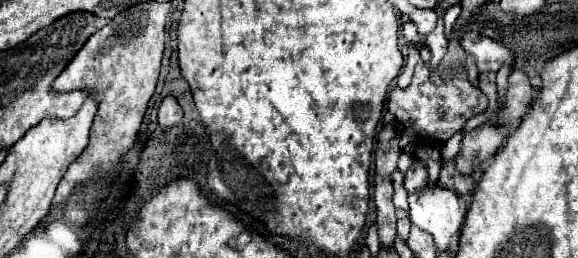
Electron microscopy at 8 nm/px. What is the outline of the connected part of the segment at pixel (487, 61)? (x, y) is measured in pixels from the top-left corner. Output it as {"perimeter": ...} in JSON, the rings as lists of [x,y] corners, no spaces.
{"perimeter":[[[464,32],[460,38],[460,46],[466,54],[474,56],[478,72],[488,72],[488,70],[496,72],[500,64],[514,64],[512,50],[490,40],[480,32]]]}

